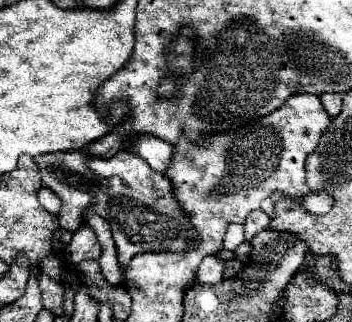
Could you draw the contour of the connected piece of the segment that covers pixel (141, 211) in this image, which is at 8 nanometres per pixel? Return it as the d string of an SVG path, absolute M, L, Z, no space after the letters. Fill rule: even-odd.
M84 150L78 152L52 152L34 158L40 168L42 186L52 190L62 200L60 226L74 232L82 224L82 212L92 210L102 216L112 230L112 238L118 248L120 266L126 270L134 254L138 252L184 252L194 238L188 216L180 210L172 198L168 178L152 170L140 156L120 150L112 158L90 156Z

